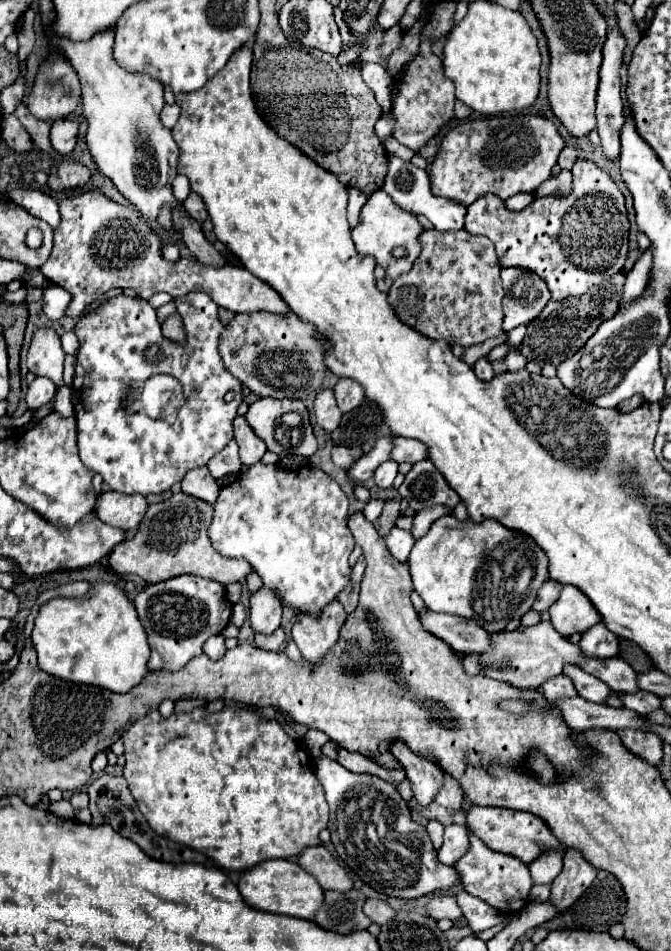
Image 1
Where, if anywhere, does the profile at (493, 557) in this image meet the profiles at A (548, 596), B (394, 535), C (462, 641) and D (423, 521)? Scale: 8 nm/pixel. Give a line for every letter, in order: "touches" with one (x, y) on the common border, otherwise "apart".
A: touches (537, 592)
B: touches (410, 551)
C: touches (461, 617)
D: touches (432, 523)

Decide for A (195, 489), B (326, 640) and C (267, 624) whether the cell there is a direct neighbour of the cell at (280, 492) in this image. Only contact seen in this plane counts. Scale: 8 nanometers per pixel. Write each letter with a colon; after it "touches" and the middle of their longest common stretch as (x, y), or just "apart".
A: touches (217, 496)
B: touches (317, 612)
C: touches (275, 591)

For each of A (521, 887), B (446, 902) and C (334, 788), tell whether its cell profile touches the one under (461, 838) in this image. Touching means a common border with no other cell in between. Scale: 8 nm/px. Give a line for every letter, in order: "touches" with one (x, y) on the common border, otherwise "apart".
A: touches (466, 849)
B: apart
C: touches (440, 861)

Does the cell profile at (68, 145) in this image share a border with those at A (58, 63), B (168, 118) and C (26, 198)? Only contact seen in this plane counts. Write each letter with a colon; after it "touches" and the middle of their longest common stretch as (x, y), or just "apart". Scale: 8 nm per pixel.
A: touches (60, 118)
B: apart
C: apart

